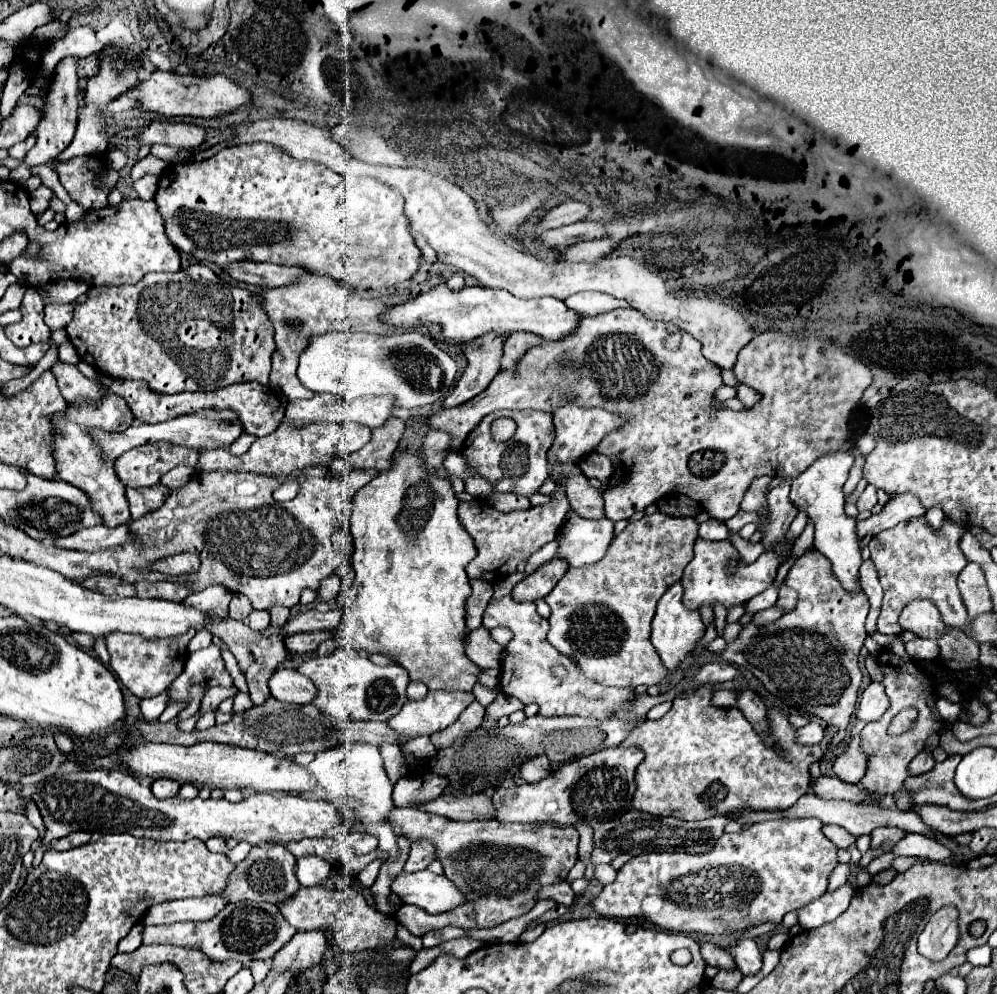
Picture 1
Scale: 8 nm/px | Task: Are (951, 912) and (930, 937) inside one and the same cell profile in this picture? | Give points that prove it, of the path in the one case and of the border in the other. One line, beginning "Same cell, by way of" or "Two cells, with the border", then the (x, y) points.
Same cell, by way of (931, 937)

